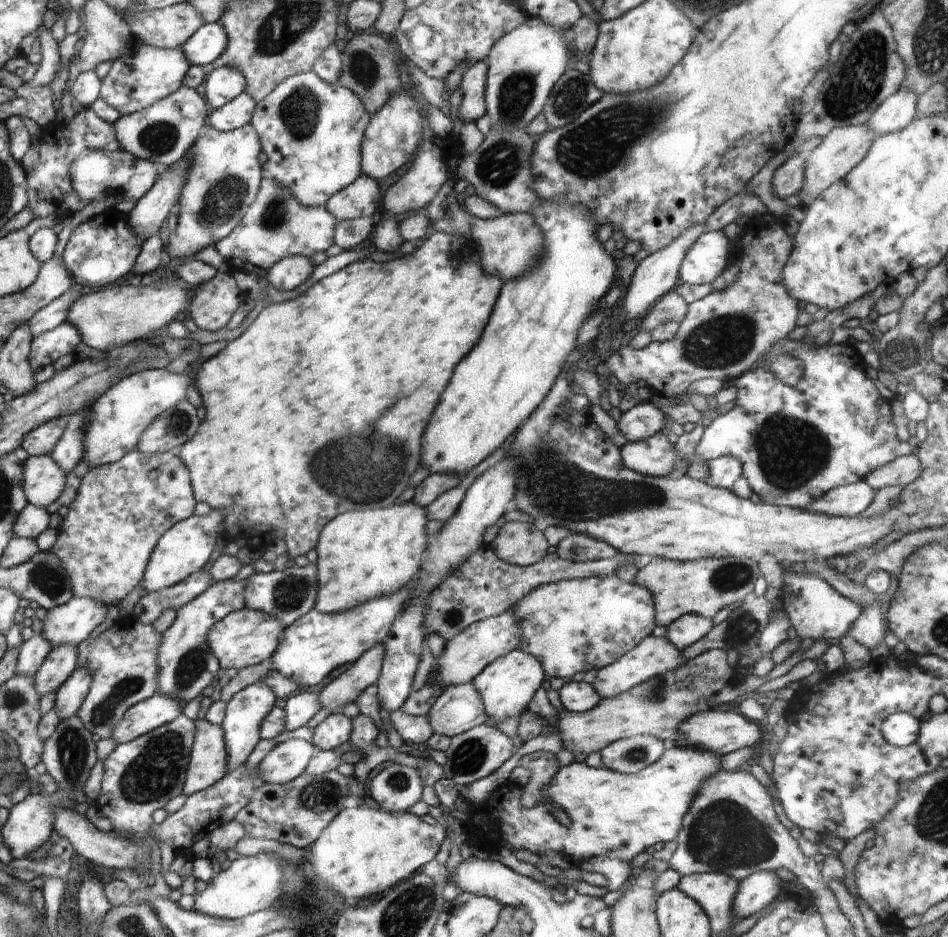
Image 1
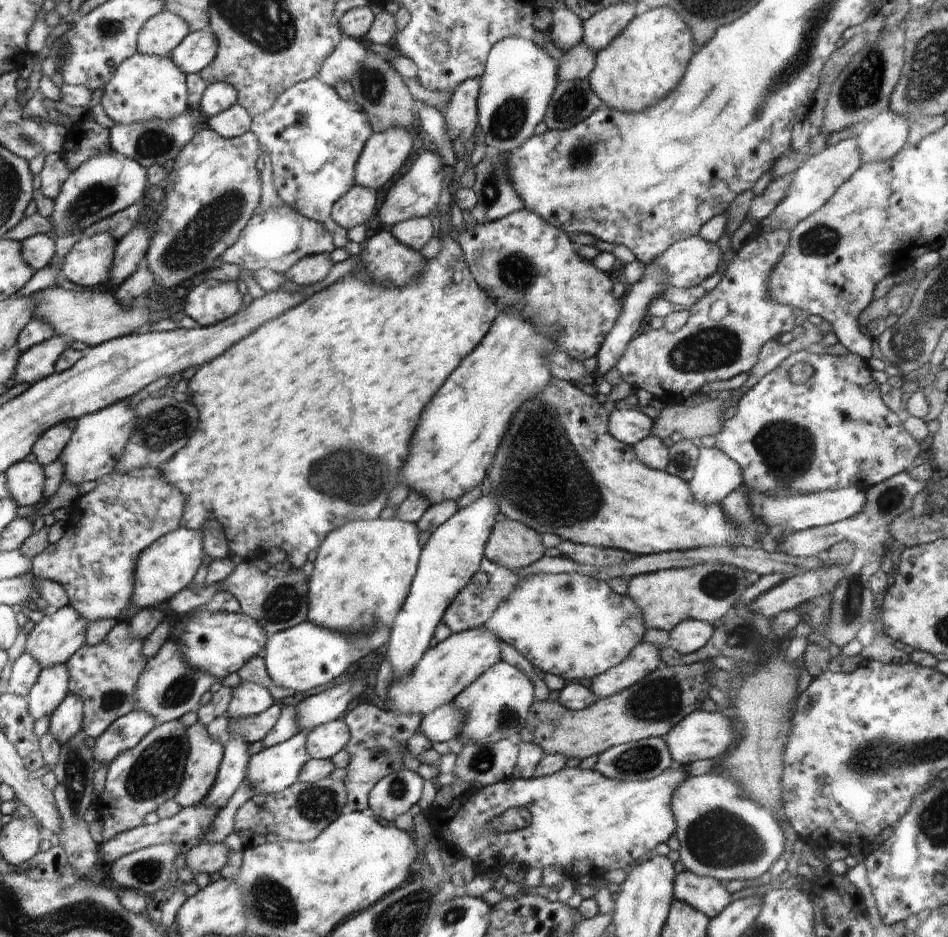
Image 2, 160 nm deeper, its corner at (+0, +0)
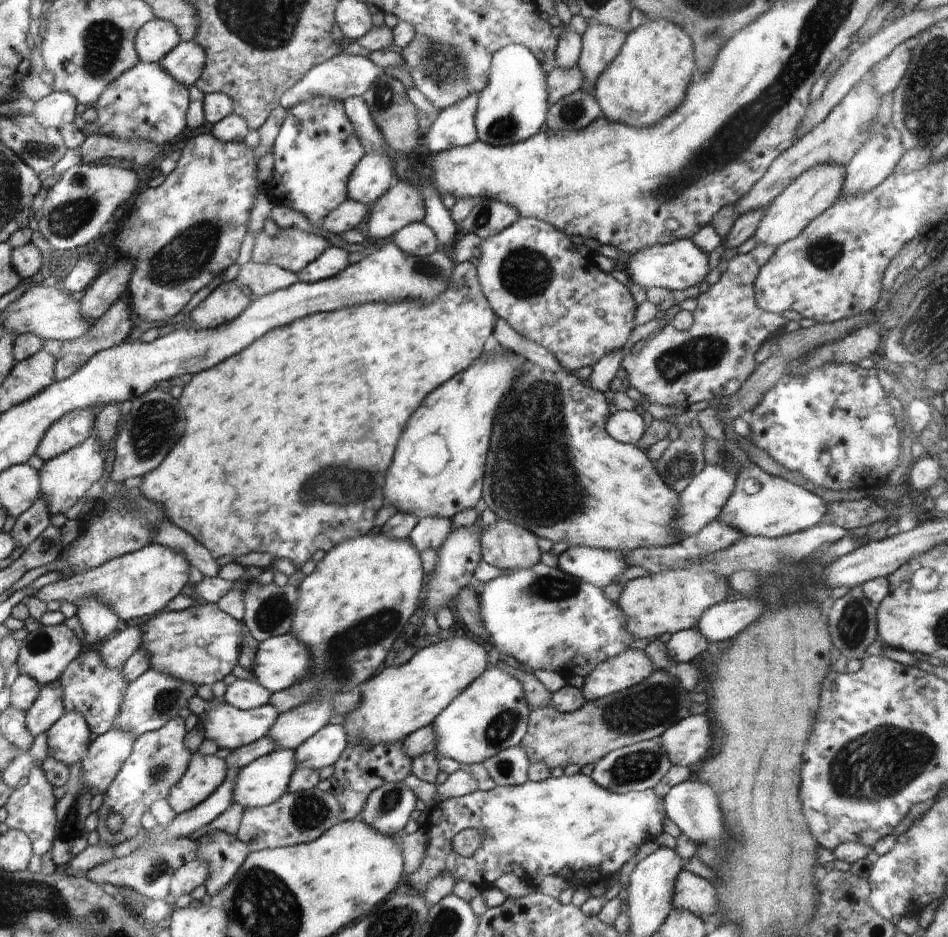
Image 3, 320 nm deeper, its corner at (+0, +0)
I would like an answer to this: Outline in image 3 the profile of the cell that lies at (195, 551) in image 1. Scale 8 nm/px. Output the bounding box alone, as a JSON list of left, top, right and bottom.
[32,542,190,624]

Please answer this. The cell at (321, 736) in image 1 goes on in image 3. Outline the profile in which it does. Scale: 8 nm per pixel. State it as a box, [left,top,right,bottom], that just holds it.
[295,724,348,768]

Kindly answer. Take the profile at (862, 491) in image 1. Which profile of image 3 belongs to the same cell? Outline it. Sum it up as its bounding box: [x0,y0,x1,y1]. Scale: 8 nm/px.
[719,462,828,538]

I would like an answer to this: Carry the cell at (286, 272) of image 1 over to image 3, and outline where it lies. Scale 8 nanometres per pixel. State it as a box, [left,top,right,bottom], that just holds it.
[297,246,350,283]

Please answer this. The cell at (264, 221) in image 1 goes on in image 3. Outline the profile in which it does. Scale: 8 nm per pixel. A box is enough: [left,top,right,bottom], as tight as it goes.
[251,228,330,273]

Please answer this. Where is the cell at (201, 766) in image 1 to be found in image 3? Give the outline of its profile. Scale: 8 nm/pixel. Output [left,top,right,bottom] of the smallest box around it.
[165,750,227,815]

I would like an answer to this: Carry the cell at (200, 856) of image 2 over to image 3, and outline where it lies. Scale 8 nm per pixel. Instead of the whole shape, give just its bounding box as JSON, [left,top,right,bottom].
[169,857,208,900]

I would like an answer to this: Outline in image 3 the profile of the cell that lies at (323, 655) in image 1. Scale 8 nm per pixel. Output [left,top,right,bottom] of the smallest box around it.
[252,631,314,694]

